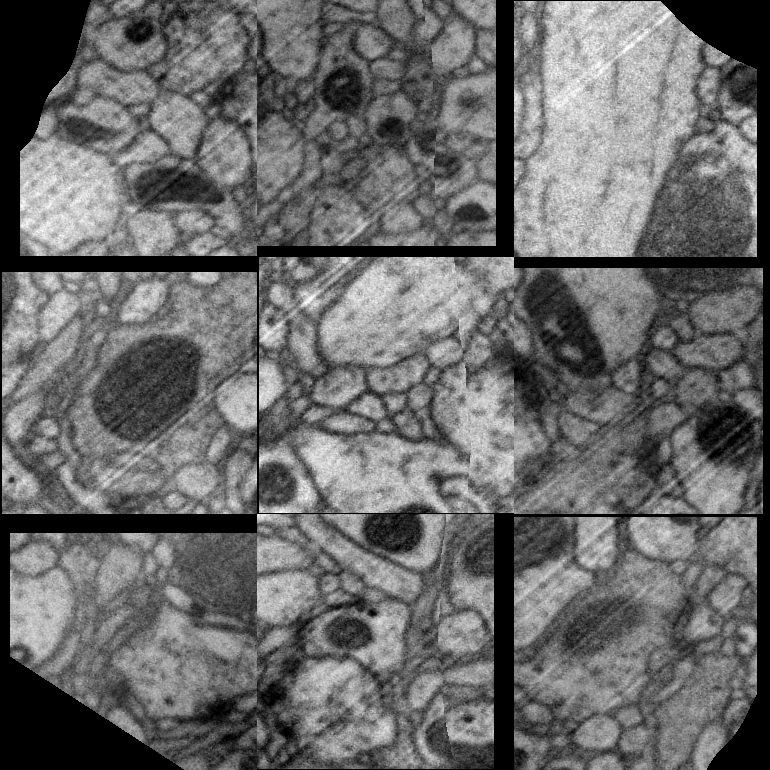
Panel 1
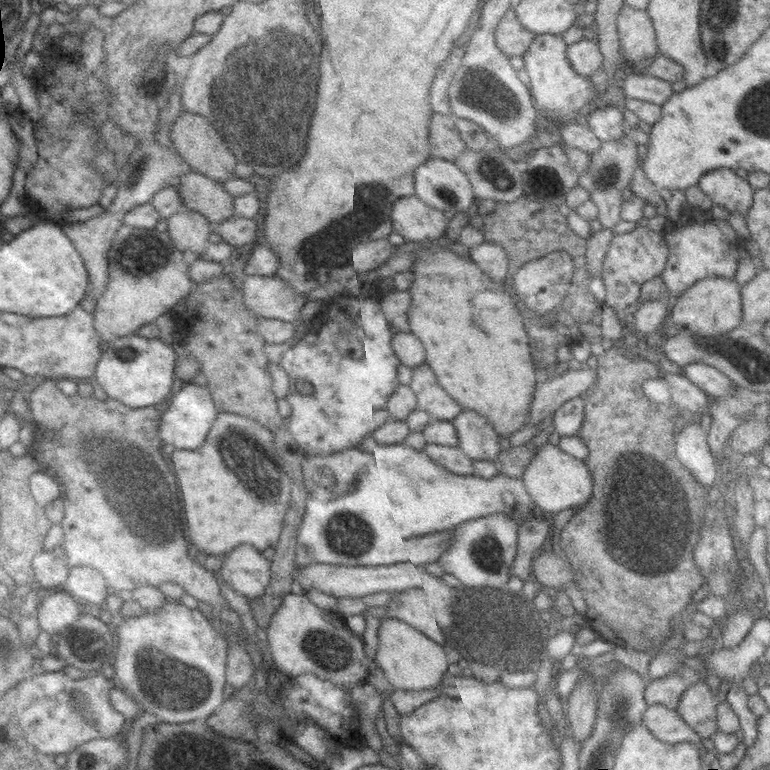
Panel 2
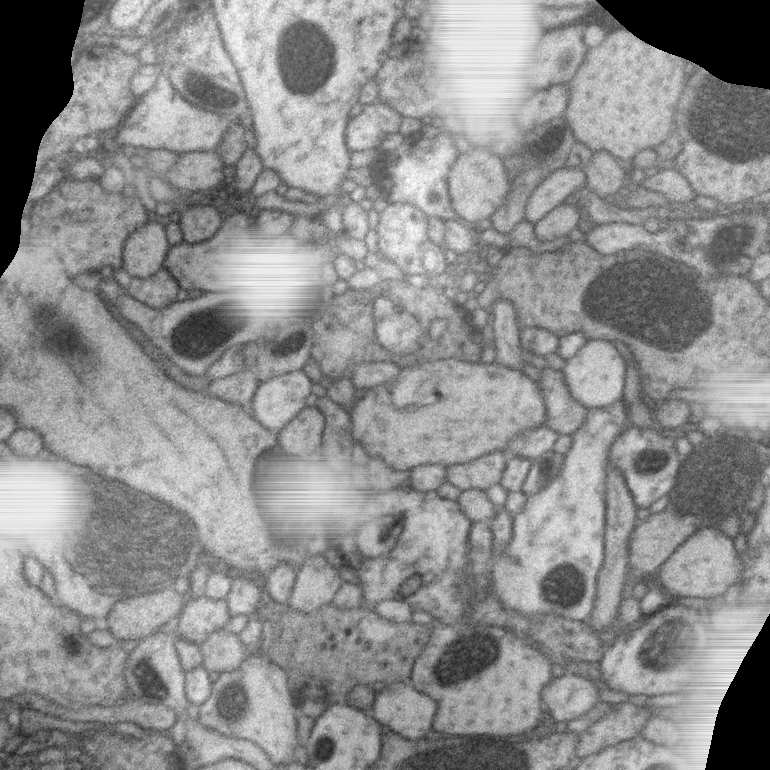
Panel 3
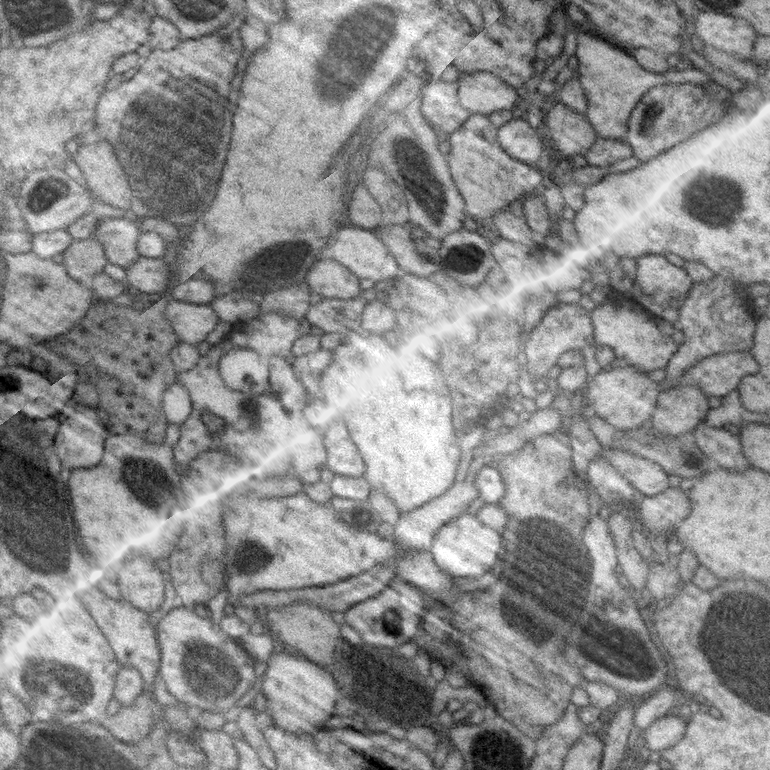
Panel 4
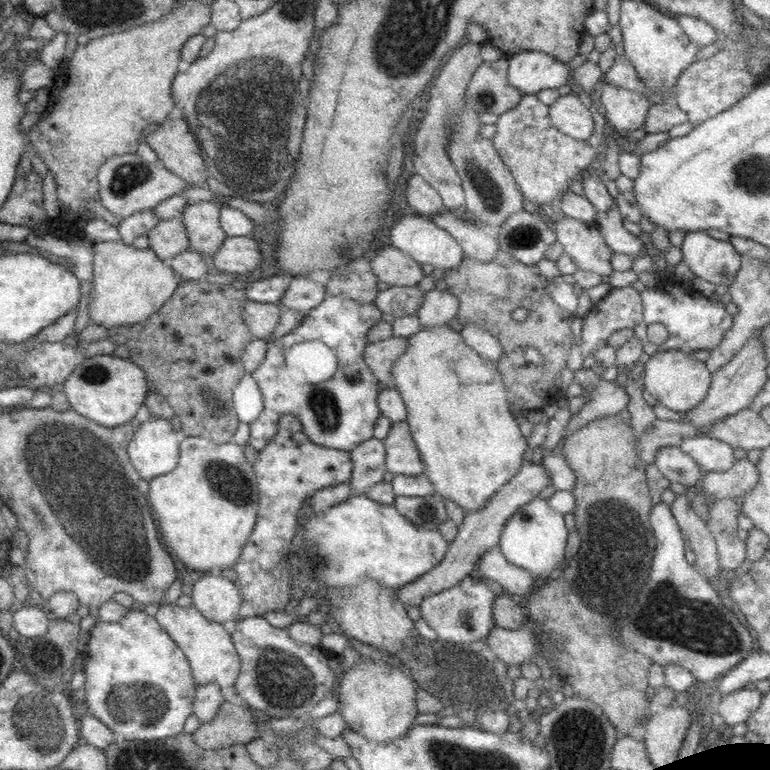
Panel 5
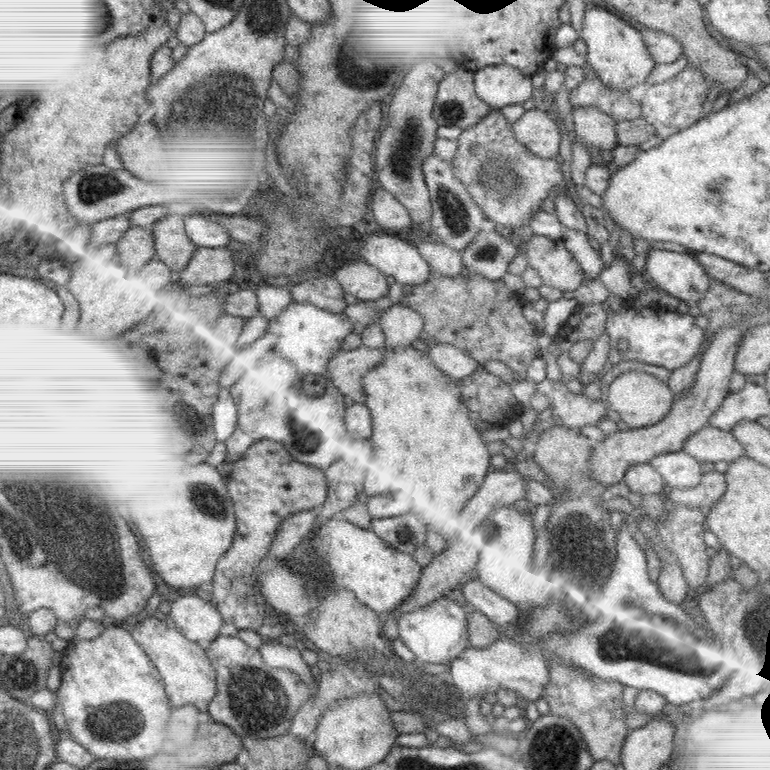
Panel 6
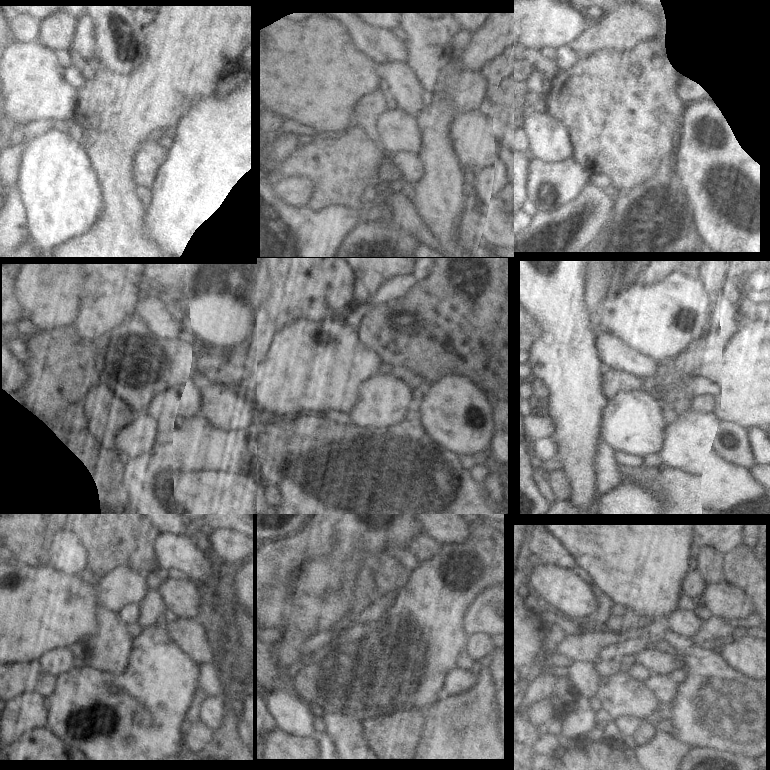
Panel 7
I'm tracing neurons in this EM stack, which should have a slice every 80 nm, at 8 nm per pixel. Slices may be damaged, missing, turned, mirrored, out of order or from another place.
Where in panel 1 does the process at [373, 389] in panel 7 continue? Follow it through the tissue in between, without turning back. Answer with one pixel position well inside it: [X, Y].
[595, 535]

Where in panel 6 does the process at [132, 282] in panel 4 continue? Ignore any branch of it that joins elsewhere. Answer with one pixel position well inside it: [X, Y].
[208, 266]

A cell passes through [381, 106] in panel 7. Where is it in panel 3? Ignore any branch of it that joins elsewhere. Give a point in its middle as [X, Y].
[605, 173]

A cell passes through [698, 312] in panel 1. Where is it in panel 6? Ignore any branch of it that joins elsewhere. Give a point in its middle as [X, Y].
[142, 152]

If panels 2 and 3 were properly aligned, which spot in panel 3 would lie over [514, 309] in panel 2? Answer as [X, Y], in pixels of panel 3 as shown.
[417, 367]

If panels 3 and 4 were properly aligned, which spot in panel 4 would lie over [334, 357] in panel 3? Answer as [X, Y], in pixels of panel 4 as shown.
[413, 296]

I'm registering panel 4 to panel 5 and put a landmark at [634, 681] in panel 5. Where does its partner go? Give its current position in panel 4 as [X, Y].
[557, 700]

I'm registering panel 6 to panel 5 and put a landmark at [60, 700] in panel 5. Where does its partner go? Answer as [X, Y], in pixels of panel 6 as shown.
[35, 718]

